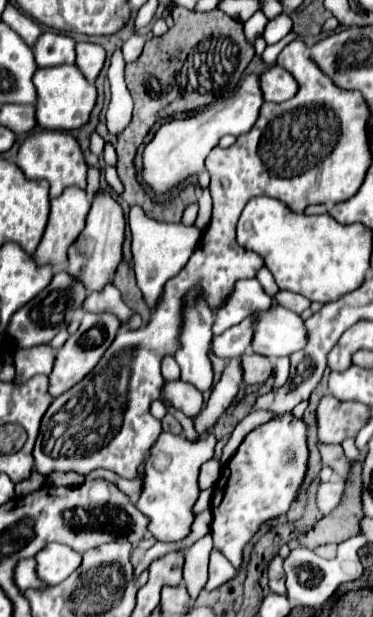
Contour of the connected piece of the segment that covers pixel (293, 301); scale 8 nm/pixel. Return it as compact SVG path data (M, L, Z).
M278 291L278 295L274 299L278 301L278 305L282 305L282 307L286 307L286 309L298 313L298 315L312 305L306 297L298 295L298 293L292 293L292 291Z

